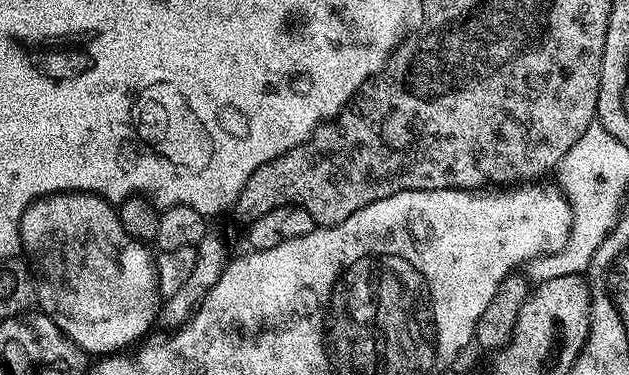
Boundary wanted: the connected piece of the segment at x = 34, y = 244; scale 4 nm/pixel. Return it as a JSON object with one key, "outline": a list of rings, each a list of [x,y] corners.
{"outline":[[[53,192],[41,196],[38,200],[31,201],[30,206],[23,211],[23,216],[19,220],[19,242],[22,251],[24,253],[27,251],[28,254],[26,253],[26,255],[33,261],[34,271],[41,277],[37,284],[37,304],[43,315],[48,316],[77,347],[82,348],[84,352],[92,357],[103,358],[108,354],[130,349],[132,347],[130,344],[134,340],[140,339],[139,341],[142,341],[144,339],[142,336],[150,330],[151,323],[153,325],[156,323],[157,285],[155,283],[155,261],[152,249],[144,241],[134,240],[124,230],[119,221],[119,213],[113,207],[112,201],[104,200],[103,197],[96,196],[93,192]]]}

